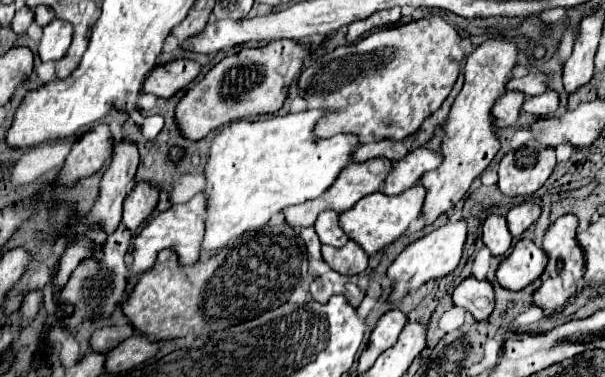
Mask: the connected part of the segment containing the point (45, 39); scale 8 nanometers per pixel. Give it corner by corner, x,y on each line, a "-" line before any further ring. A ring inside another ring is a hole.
54,19
42,29
42,39
38,43
38,57
42,61
58,61
68,51
72,43
72,25

